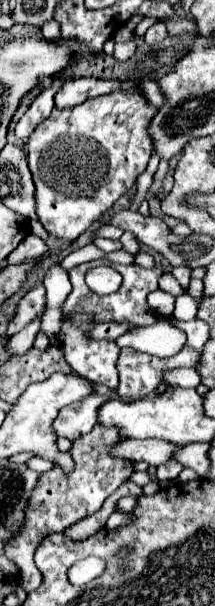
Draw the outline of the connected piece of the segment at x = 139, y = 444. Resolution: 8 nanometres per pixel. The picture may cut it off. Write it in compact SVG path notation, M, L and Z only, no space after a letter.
M126 438L112 448L112 454L120 458L128 458L132 462L148 462L150 466L160 466L160 464L174 460L176 450L178 446L172 442Z

